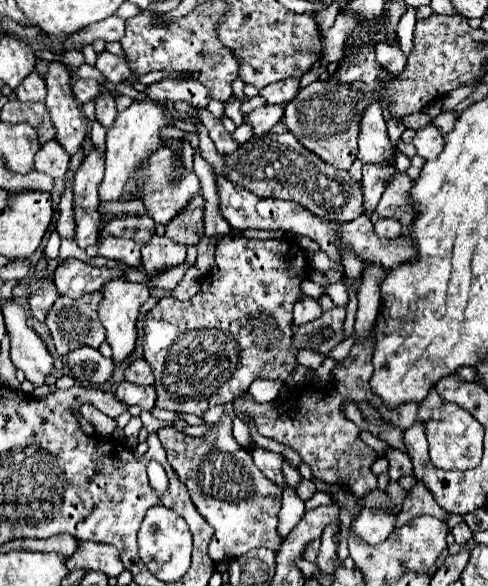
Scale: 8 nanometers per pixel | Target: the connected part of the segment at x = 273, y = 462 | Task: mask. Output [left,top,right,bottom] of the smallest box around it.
[252,446,284,486]

